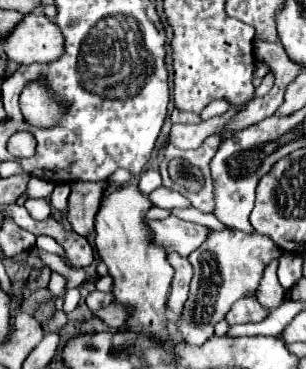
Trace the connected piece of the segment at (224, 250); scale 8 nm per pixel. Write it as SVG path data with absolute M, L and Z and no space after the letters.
M238 229L210 231L206 241L188 255L188 261L194 267L194 277L190 297L178 321L184 339L194 345L206 343L214 335L214 325L224 319L236 299L256 294L264 267L272 261L272 257L280 257L280 253L282 251L278 251L278 245L274 245L270 237L262 237L258 233L242 233Z

